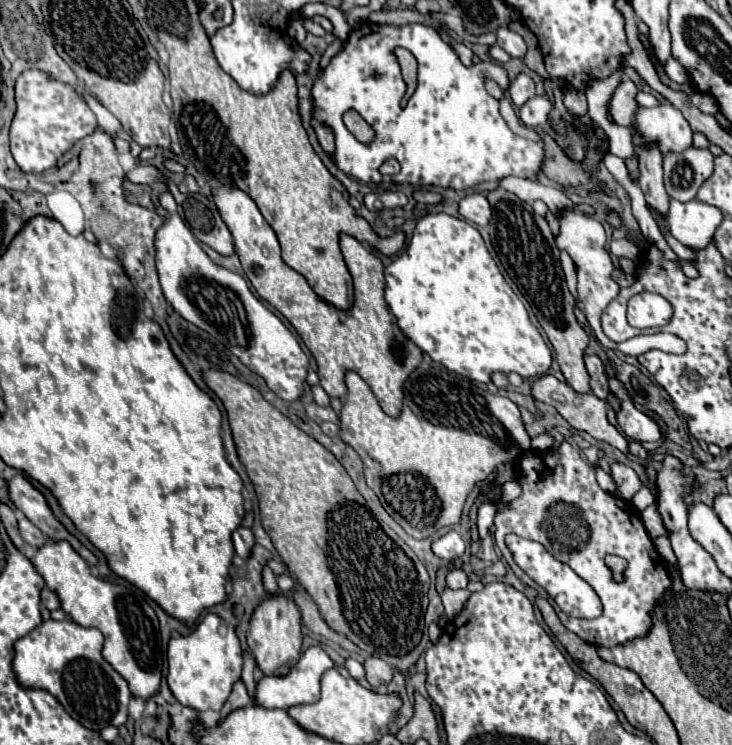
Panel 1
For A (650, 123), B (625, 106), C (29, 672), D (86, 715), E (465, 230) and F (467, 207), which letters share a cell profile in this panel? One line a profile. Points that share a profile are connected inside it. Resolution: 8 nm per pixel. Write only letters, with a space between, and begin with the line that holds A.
A
B
C D
E
F

